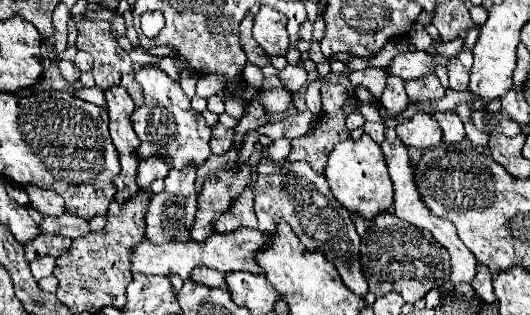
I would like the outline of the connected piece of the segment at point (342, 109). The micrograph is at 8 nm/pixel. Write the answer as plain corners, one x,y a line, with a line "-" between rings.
322,84
320,88
320,94
322,94
322,114
316,118
316,128
312,132
308,132
306,136
302,138
296,138
290,142
290,154
288,154
288,160
290,162
296,162
296,160
306,160
308,164
312,164
312,168
320,174
324,174
324,168
326,168
326,162
328,162
328,156
332,152
332,148
350,138
350,130
346,128
346,116
352,114
356,110
354,104
346,106
348,100
354,98
352,92
348,92
346,86
342,84

